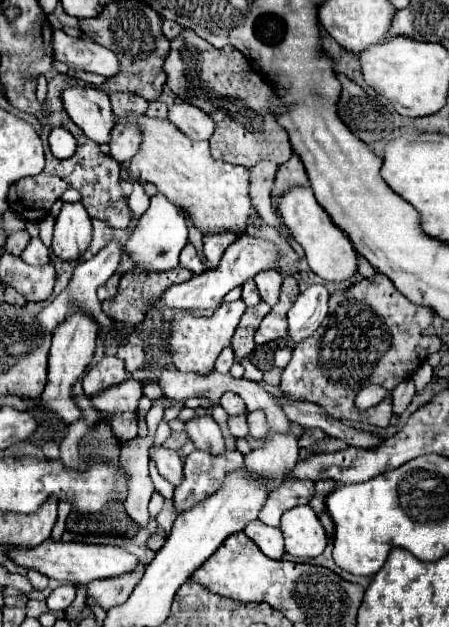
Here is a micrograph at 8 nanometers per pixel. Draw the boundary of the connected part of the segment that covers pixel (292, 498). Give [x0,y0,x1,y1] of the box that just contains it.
[259,478,315,526]

